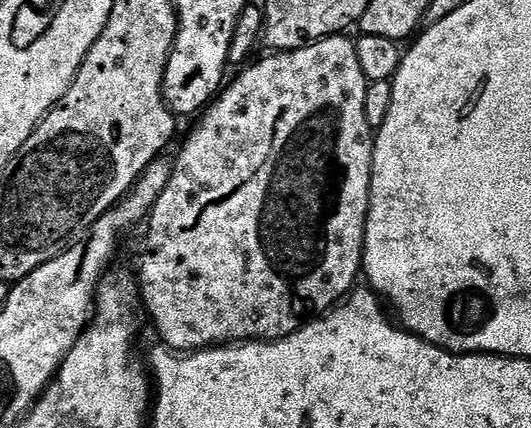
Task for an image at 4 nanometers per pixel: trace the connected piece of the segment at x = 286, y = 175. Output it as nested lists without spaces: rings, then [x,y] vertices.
[[[348,35],[322,37],[319,41],[305,44],[303,49],[291,49],[288,53],[273,52],[268,56],[272,57],[254,62],[221,88],[210,108],[199,118],[200,126],[189,135],[180,154],[174,157],[170,183],[166,183],[166,191],[162,191],[147,218],[148,250],[138,272],[138,293],[147,316],[148,313],[152,316],[164,340],[161,342],[169,349],[195,353],[197,349],[211,349],[241,341],[278,341],[298,332],[303,325],[343,301],[357,284],[356,276],[361,276],[372,186],[374,130],[366,123],[369,80],[362,71],[362,63],[358,63],[356,41]]]

